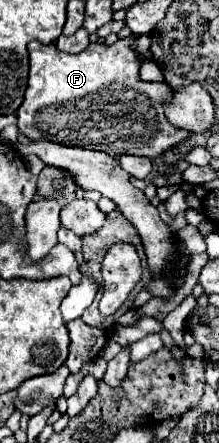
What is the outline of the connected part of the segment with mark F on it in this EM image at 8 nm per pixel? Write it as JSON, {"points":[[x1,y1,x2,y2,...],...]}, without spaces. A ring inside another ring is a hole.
{"points":[[134,37,120,39,112,45,98,41,88,45,80,55,70,55,54,43,44,45,32,41,28,45,28,87,16,111,20,133,32,141,48,139,60,145,112,153,112,157,144,155,150,159,190,139,188,131,176,129,164,115,164,105,172,101,172,89,166,83,140,79,138,61,130,51,132,43]]}

